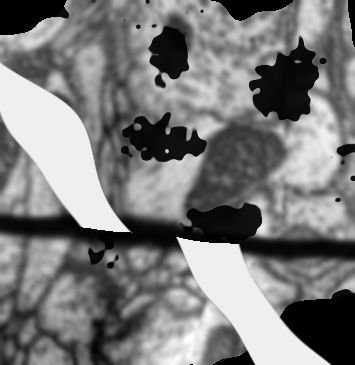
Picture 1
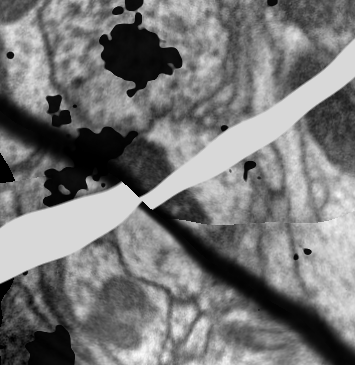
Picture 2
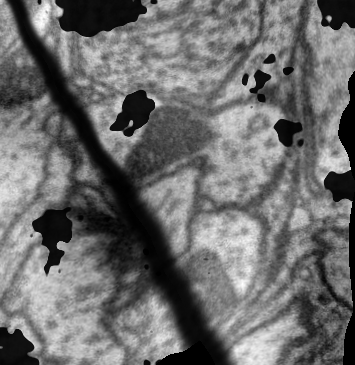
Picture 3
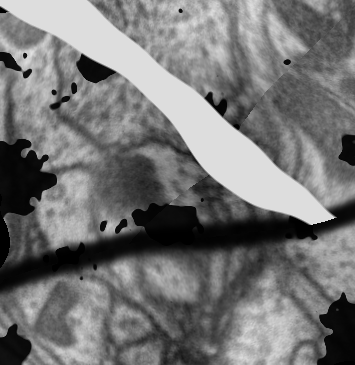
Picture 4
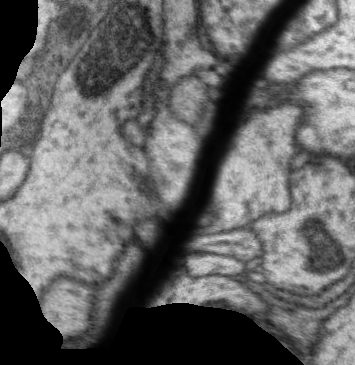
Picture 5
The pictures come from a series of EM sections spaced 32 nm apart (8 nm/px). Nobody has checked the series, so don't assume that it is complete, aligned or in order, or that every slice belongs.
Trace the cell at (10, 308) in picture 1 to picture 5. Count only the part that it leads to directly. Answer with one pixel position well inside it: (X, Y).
(64, 315)

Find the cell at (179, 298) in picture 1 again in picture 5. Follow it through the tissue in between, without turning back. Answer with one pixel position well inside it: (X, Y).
(202, 264)

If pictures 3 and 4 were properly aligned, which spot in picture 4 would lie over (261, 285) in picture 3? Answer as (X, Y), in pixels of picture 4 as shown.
(15, 314)

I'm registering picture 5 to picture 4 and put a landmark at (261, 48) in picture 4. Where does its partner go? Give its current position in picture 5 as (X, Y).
(172, 15)

